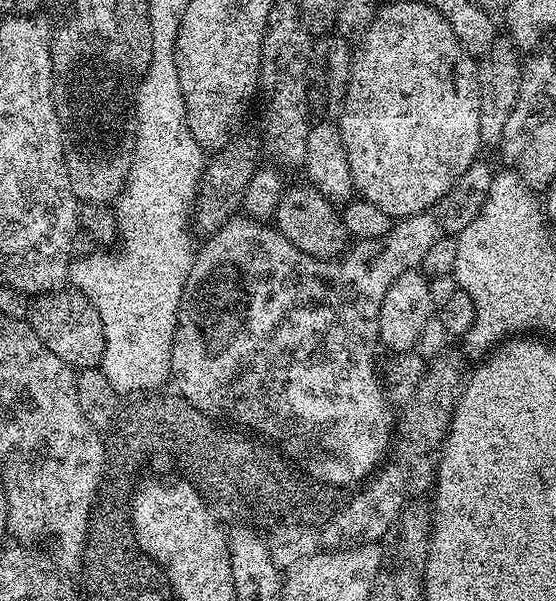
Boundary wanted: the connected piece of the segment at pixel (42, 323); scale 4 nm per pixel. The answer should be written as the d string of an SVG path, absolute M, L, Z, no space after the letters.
M59 288L37 295L29 309L28 321L36 336L44 340L44 348L56 352L56 356L75 371L98 366L107 353L100 312L96 312L94 305L79 290Z

